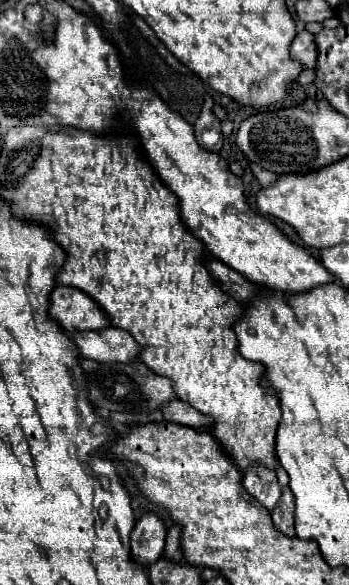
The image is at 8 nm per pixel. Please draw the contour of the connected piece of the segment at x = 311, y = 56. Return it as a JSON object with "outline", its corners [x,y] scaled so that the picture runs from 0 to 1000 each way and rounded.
{"outline":[[[857,53],[851,63],[834,74],[834,101],[862,104],[868,115],[897,118],[903,115],[903,101],[908,101],[908,87],[903,87],[903,70],[897,60],[885,53]]]}

